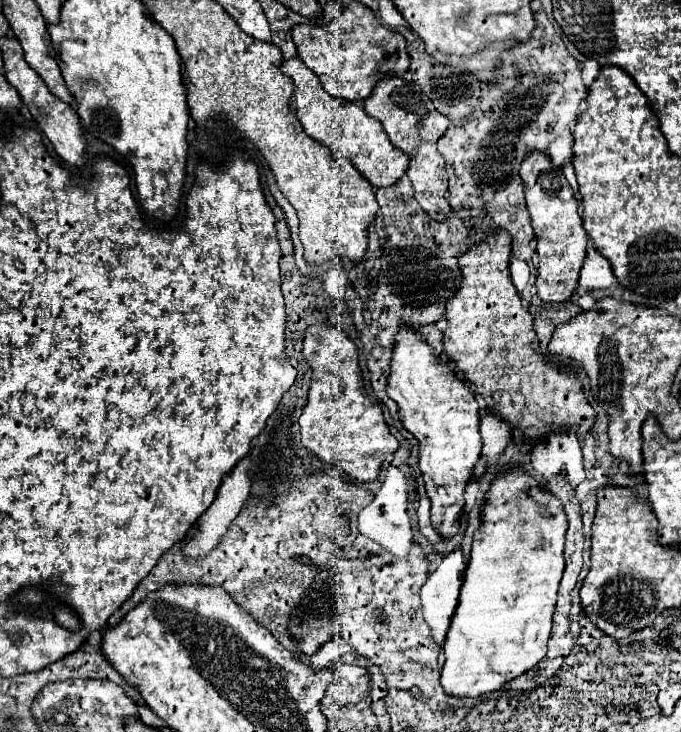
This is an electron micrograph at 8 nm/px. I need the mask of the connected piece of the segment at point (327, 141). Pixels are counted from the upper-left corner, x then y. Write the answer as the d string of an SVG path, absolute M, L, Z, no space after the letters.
M299 57L283 61L281 71L287 77L291 77L295 83L295 91L289 101L289 107L295 113L295 117L301 121L309 137L329 147L335 157L351 159L351 163L363 173L363 177L375 189L387 189L405 175L409 167L409 157L389 141L381 123L369 117L363 107L353 105L351 101L343 101L341 97L327 95L325 89L321 87L319 77Z

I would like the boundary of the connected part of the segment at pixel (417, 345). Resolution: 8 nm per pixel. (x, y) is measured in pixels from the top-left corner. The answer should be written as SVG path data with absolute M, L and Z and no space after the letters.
M401 329L391 359L387 395L399 405L403 427L419 441L419 469L431 499L431 525L449 541L459 533L459 519L465 505L465 489L481 455L479 403L465 381L443 373L439 359L413 329Z

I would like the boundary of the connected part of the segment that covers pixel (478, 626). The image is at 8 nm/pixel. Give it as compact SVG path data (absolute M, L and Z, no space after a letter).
M511 471L499 475L487 491L483 505L483 523L473 537L471 559L459 593L459 605L451 617L445 637L445 663L441 687L451 697L483 697L515 677L533 669L547 653L551 617L557 601L557 587L563 575L563 543L567 517L557 497L543 491L537 481L523 473Z

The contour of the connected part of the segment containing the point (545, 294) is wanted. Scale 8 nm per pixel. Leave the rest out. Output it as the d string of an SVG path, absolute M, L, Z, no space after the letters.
M531 153L521 165L521 177L525 181L525 201L531 215L531 225L537 235L537 293L545 303L567 301L579 281L579 271L587 257L587 235L581 227L581 217L577 213L577 199L567 179L551 167L551 161L543 153Z

